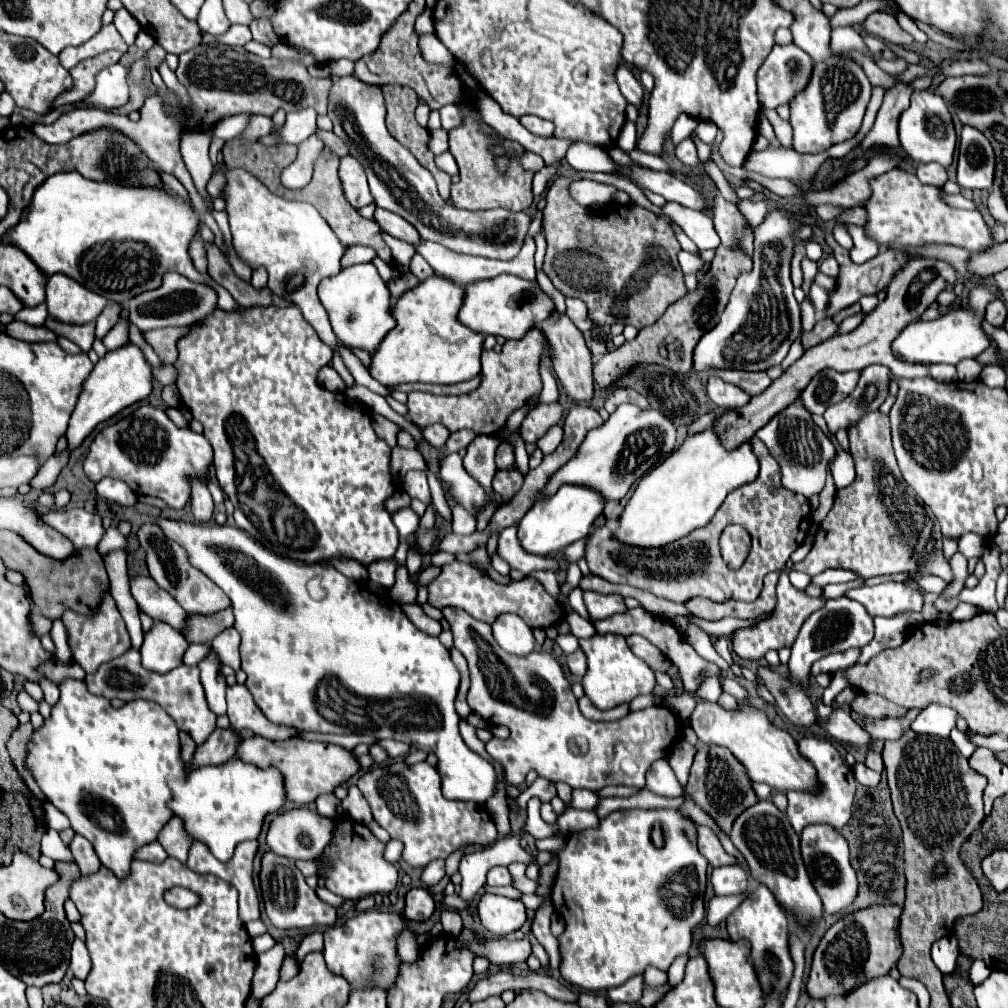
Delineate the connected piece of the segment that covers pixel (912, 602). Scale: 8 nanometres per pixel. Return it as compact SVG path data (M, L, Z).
M901 582L863 586L859 590L847 590L845 596L861 602L871 618L893 618L903 612L919 612L923 604L921 594L903 586Z

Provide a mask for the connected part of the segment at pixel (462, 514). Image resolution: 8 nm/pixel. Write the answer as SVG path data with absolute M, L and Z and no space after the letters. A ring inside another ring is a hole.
M453 508L453 524L451 524L451 530L455 534L469 536L469 534L473 534L477 530L477 522L463 508Z

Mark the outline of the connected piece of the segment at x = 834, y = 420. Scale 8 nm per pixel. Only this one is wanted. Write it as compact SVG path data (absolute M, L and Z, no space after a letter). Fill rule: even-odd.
M873 364L861 370L861 380L857 388L841 404L827 408L827 412L823 414L827 428L833 432L849 430L867 412L873 412L881 406L881 402L887 398L887 388L889 388L889 368Z

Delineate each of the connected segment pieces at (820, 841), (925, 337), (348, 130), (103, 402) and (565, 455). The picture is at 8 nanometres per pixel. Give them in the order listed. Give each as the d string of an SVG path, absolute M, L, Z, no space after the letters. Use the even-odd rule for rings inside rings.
M827 824L807 826L801 834L801 854L803 854L805 868L809 872L809 878L813 882L813 888L817 890L817 894L825 906L825 914L835 916L835 914L847 910L855 902L857 888L859 888L855 870L849 864L847 840L835 828L827 826Z
M977 286L971 290L969 300L971 300L971 310L967 308L957 308L947 312L945 316L931 320L931 322L917 322L905 328L897 340L891 344L893 354L911 366L917 364L957 364L963 358L977 358L985 348L989 348L989 340L985 332L981 330L981 320L985 314L985 304L993 300L995 294L991 294L987 288Z
M355 76L333 78L329 118L333 120L333 132L349 146L349 156L363 166L369 180L369 190L379 208L395 212L405 220L417 220L417 224L433 224L433 230L441 230L441 244L453 252L495 260L513 260L519 254L531 218L525 212L513 214L503 208L469 212L449 206L439 196L433 176L387 132L381 88L369 86Z
M127 344L125 348L107 352L105 358L101 358L95 364L89 378L81 386L77 406L69 418L69 426L65 432L67 450L73 452L87 438L87 434L93 432L97 424L109 420L123 408L147 398L149 392L151 392L151 366L145 362L143 352L135 344Z
M575 404L569 410L563 424L563 430L565 430L563 442L557 446L553 454L545 456L535 470L527 472L521 492L529 492L529 488L539 488L545 482L545 476L549 476L549 472L555 472L557 468L561 468L561 464L565 464L565 460L569 460L569 456L573 456L575 448L581 444L585 434L593 428L599 428L601 424L603 424L603 418L595 408Z

